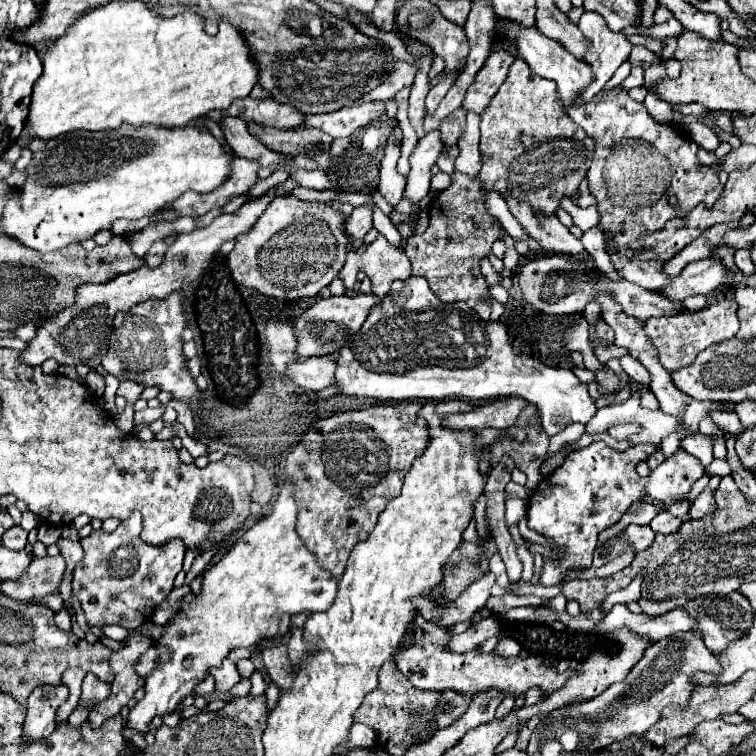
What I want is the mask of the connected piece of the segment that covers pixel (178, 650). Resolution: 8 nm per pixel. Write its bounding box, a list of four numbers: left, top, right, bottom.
[127,479,335,733]

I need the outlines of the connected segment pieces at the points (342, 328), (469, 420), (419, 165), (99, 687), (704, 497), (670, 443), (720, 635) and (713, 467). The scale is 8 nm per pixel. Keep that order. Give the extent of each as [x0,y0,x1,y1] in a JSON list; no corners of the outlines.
[[295,293,377,357],[443,397,529,429],[403,129,443,215],[79,673,109,705],[689,487,715,519],[659,433,681,455],[683,591,755,655],[705,459,729,477]]

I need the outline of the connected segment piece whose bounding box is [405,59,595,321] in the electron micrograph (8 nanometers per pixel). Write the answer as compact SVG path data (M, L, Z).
M515 59L505 83L495 93L487 109L481 113L481 171L471 177L461 171L453 171L451 185L437 193L429 207L429 227L423 235L411 235L407 239L405 253L413 265L413 275L425 277L429 281L431 291L445 303L465 301L479 319L489 319L491 315L491 289L487 281L481 275L481 261L489 255L495 241L505 239L505 229L493 217L485 207L485 195L495 191L501 195L511 195L513 199L519 199L519 203L529 203L535 209L535 215L547 217L555 215L559 209L563 197L573 197L573 193L579 189L589 165L591 155L595 155L595 141L573 123L573 119L567 117L563 111L563 105L557 97L555 83L537 77L531 73L527 63L523 59Z

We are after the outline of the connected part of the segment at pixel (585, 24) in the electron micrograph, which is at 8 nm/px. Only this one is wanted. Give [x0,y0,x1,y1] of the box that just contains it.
[579,11,633,101]

